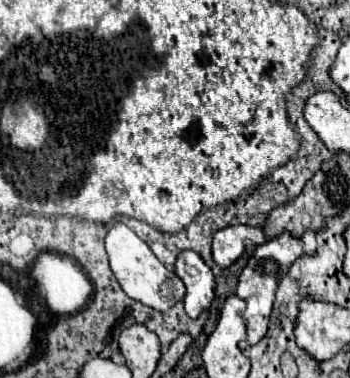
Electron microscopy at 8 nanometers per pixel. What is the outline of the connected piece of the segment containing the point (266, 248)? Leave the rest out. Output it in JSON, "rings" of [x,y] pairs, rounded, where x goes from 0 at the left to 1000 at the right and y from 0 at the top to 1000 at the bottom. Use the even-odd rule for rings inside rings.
{"rings":[[[820,616],[757,638],[751,648],[740,648],[729,659],[729,669],[717,675],[711,696],[700,701],[689,733],[683,733],[683,759],[677,759],[677,780],[706,802],[694,839],[706,849],[706,892],[694,897],[694,907],[683,907],[689,923],[706,923],[717,913],[729,913],[757,881],[763,881],[763,860],[769,860],[769,833],[774,833],[774,807],[780,807],[780,786],[786,786],[786,765],[797,738],[820,722],[820,712],[831,706],[831,696],[866,675],[866,643],[849,627],[831,627]]]}

